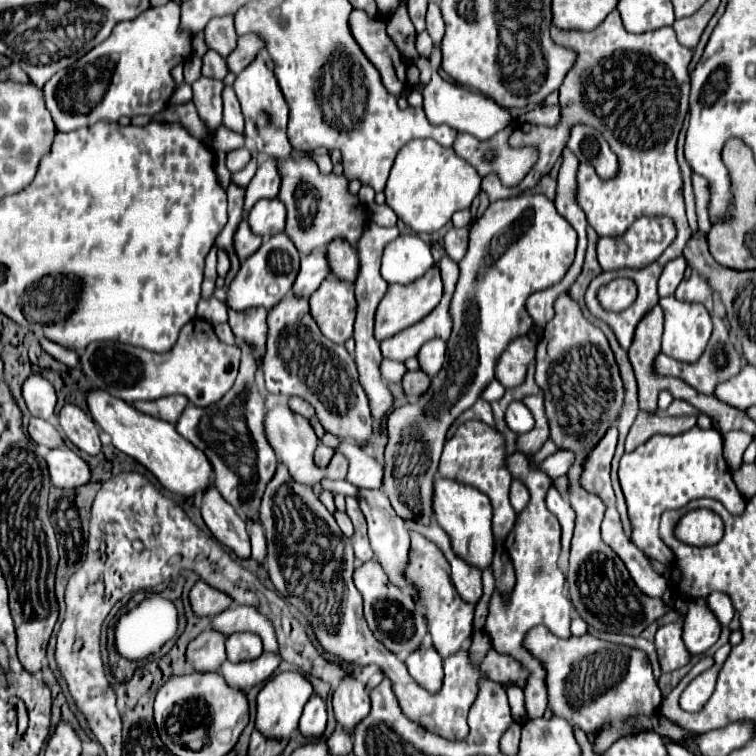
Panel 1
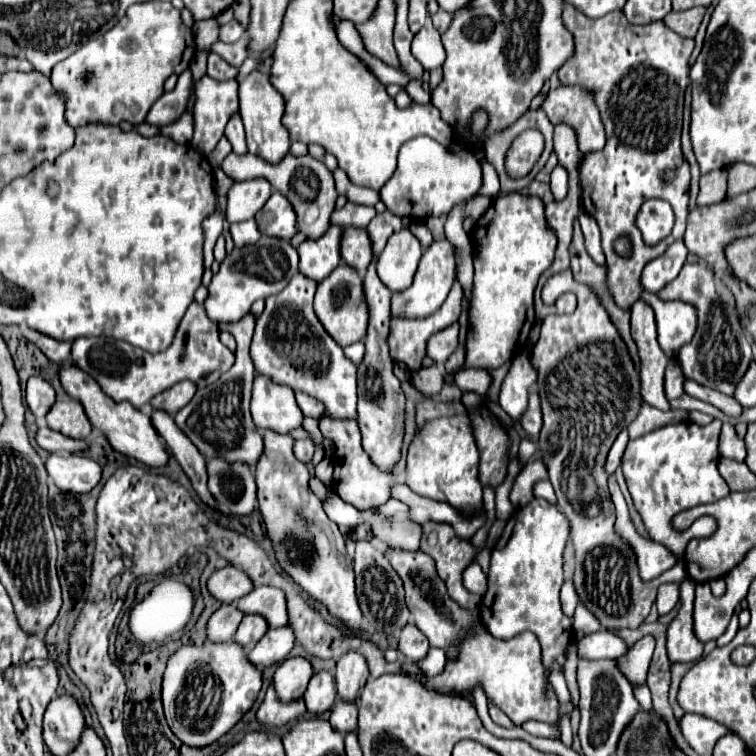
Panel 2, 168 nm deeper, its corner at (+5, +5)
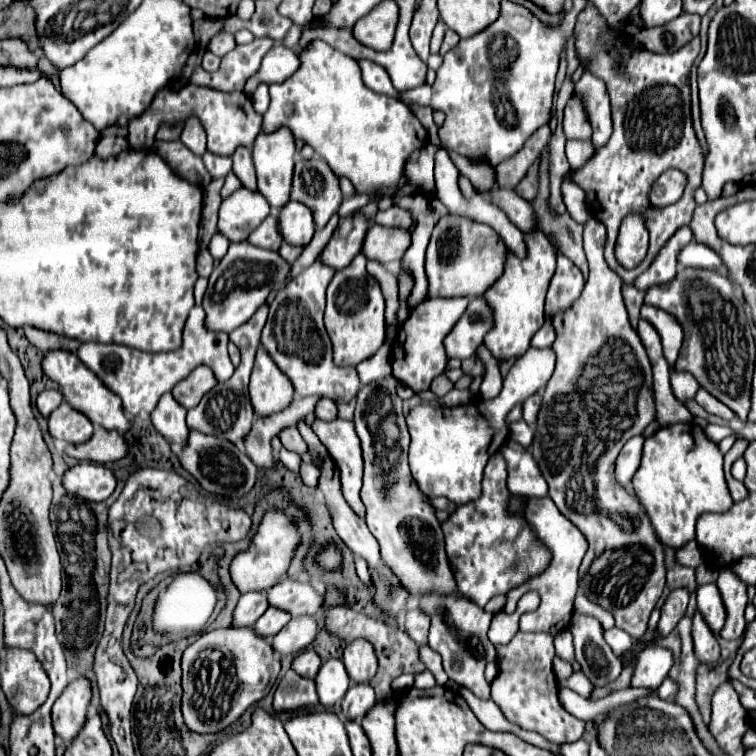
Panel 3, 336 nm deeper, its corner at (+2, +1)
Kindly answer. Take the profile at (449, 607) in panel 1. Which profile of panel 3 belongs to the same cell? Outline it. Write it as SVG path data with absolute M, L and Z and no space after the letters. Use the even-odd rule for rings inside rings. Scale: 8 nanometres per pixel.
M501 452L491 456L491 460L485 466L483 476L483 494L477 500L471 500L463 506L459 506L447 522L443 522L443 534L445 534L445 546L447 556L451 560L451 568L455 572L455 580L459 584L459 592L467 596L477 606L485 606L493 596L507 594L511 588L517 588L531 580L533 576L539 576L539 572L545 572L551 564L551 550L535 536L533 526L525 520L523 512L509 512L509 500L511 492L507 488L507 464Z

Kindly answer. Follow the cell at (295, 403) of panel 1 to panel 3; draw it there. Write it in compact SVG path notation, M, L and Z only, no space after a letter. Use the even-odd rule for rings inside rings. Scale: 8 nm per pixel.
M321 398L315 408L315 414L321 420L335 420L337 418L337 404L331 398Z

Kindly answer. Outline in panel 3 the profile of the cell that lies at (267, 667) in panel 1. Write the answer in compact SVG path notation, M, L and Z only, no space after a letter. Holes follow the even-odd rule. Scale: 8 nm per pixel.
M297 616L293 618L281 632L273 638L273 648L283 654L293 654L299 650L305 650L319 634L319 622L315 616Z

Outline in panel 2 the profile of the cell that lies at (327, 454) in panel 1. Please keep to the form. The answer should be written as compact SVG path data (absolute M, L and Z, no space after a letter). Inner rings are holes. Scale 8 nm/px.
M296 440L294 442L294 456L300 462L308 464L312 460L312 456L314 456L314 444L312 444L312 440Z

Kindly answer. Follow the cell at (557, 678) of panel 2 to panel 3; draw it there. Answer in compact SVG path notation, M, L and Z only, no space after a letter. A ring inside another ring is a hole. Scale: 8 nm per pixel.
M563 630L555 636L555 652L567 662L573 662L573 636L569 630Z

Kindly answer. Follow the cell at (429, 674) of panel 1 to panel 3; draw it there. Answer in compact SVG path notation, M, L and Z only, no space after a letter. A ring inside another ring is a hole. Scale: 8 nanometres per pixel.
M415 606L407 612L405 626L407 626L407 632L409 632L411 640L415 640L419 646L427 644L427 634L429 634L429 626L431 626L429 614L425 614L419 606Z

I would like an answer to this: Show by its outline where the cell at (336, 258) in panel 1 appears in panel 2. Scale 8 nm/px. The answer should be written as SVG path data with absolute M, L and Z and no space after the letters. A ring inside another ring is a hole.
M344 228L340 240L340 256L342 262L356 272L364 274L372 260L372 246L364 228Z

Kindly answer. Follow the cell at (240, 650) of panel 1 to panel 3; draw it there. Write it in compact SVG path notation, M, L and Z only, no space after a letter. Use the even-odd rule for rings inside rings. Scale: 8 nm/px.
M267 608L267 612L255 622L255 630L261 634L261 636L267 636L267 638L273 638L287 622L291 620L291 614L281 610L281 608Z

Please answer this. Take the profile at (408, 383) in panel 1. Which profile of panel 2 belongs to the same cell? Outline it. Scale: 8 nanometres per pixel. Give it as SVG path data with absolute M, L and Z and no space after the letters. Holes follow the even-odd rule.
M430 366L430 368L420 368L416 372L412 372L410 376L410 382L412 386L426 394L426 396L434 396L440 392L440 388L444 386L444 380L442 380L442 368L438 366Z

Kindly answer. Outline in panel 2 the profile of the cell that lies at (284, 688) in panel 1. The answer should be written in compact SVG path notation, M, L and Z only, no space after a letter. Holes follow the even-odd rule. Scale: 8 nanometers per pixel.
M286 658L274 672L272 684L276 690L276 696L282 702L292 702L302 698L310 678L312 678L312 666L306 658Z

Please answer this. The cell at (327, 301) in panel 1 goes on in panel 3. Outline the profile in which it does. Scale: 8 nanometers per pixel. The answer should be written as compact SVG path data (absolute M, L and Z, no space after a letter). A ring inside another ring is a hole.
M359 254L347 268L337 270L327 288L325 328L333 342L333 362L337 366L357 366L385 342L385 298L379 282L369 274L365 278L365 274L365 256Z

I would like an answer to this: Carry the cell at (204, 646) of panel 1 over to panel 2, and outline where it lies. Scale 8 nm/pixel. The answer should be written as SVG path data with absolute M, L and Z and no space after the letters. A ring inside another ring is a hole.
M234 604L228 606L220 606L208 620L206 624L206 642L226 642L232 640L240 620L242 620L242 612L236 612Z

